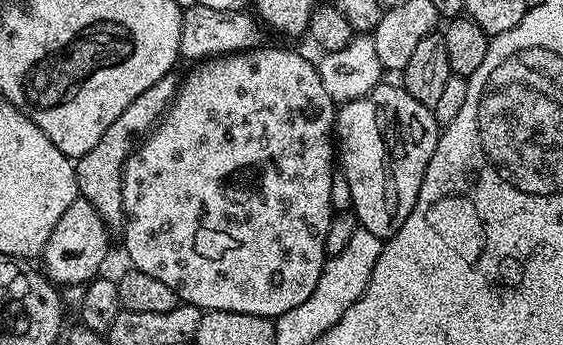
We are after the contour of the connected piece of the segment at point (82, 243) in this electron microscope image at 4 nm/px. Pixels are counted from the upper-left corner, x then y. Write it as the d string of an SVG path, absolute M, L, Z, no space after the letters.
M79 196L71 204L71 208L67 208L67 212L59 216L59 224L55 224L45 249L39 255L45 277L61 288L84 287L102 273L101 265L109 254L109 241L109 229L105 227L105 221L99 216L99 212L95 212L95 208L91 208L91 204L87 204L87 200Z

